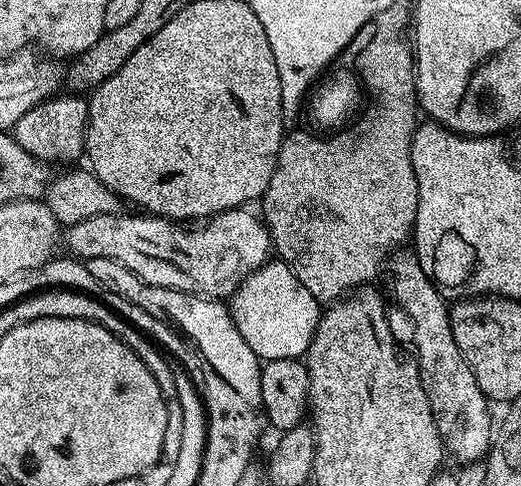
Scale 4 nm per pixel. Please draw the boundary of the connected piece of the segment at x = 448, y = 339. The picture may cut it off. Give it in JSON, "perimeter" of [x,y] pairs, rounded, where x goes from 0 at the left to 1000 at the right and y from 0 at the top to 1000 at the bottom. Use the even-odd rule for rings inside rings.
{"perimeter":[[[775,512],[754,523],[741,558],[743,564],[752,564],[752,584],[747,586],[745,599],[741,597],[749,617],[749,630],[743,634],[749,685],[756,685],[760,704],[770,710],[781,708],[781,698],[791,704],[789,720],[795,724],[798,757],[806,763],[806,782],[821,811],[829,856],[841,874],[845,897],[852,901],[854,922],[866,934],[869,928],[883,942],[885,955],[927,947],[948,912],[948,862],[944,870],[942,858],[937,856],[940,823],[925,809],[925,800],[917,800],[917,784],[910,784],[910,767],[902,767],[902,751],[894,751],[894,735],[887,735],[887,718],[879,718],[871,702],[860,650],[862,626],[825,578],[825,570],[818,570],[810,545],[789,514]]]}

